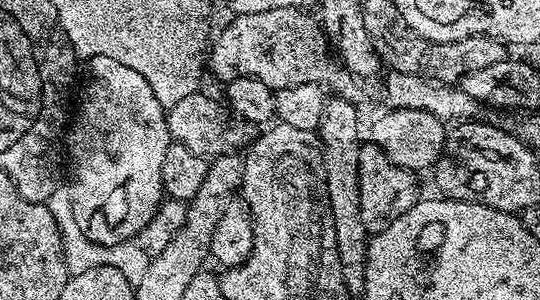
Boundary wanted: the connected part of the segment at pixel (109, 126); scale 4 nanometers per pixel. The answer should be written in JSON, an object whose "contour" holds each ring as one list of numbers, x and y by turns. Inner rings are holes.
{"contour":[[91,57,87,61,89,67,89,80,85,83,85,92,81,95,81,108,77,111,77,120,71,123,71,138,67,143,67,151,73,154,71,159,71,175,73,171,73,208,75,209,75,222,79,229,91,240,92,243,99,243,103,247,115,247,119,243,127,243,138,238,141,230,147,225,163,202,165,195,165,185,163,183,163,157,167,157,167,149,171,142,169,137,169,121,167,118,167,108,155,97,147,77,143,73,135,73,135,69,130,69,128,65,123,65,120,61,115,61,115,57]]}

